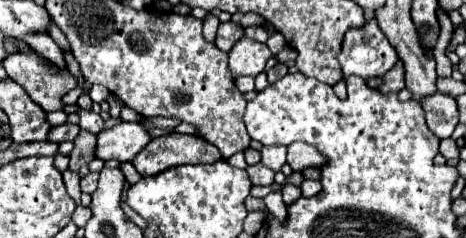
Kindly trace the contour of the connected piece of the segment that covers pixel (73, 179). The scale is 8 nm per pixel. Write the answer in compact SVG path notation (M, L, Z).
M68 168L68 170L62 172L62 176L64 176L64 184L66 184L68 194L74 198L76 204L80 204L80 194L82 194L82 190L80 190L80 176L78 176L78 172L72 172L72 170Z

